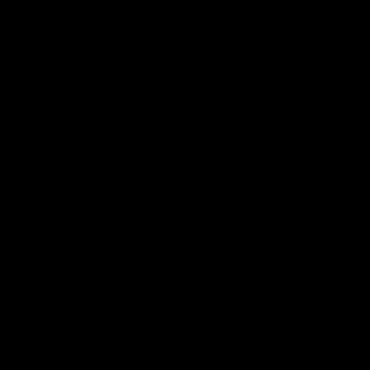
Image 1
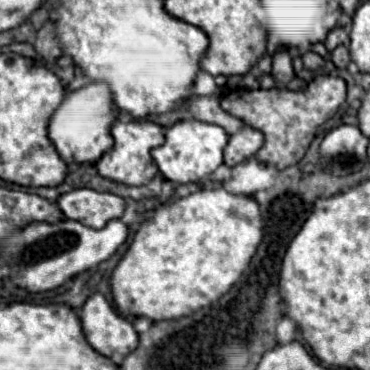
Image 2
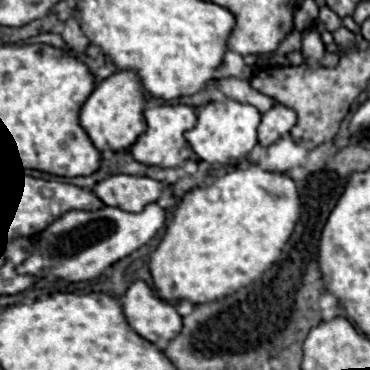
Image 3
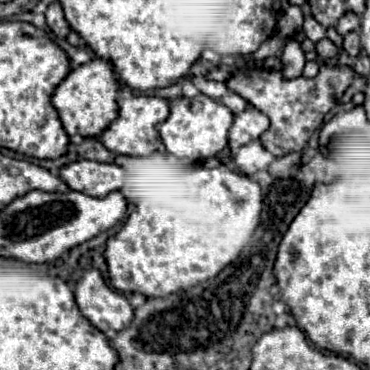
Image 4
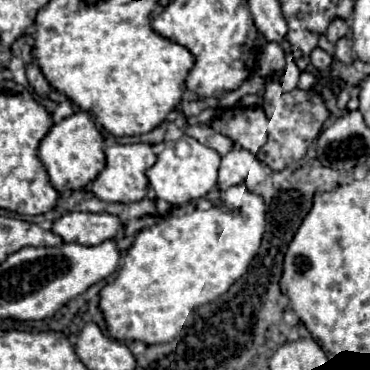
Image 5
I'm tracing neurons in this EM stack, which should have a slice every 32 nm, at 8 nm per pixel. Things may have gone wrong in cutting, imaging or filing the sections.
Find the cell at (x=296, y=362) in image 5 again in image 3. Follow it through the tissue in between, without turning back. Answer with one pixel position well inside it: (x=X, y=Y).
(x=335, y=355)

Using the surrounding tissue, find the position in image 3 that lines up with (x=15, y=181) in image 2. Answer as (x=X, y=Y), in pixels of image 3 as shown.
(x=51, y=171)

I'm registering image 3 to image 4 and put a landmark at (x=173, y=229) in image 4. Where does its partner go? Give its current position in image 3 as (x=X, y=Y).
(x=211, y=234)

